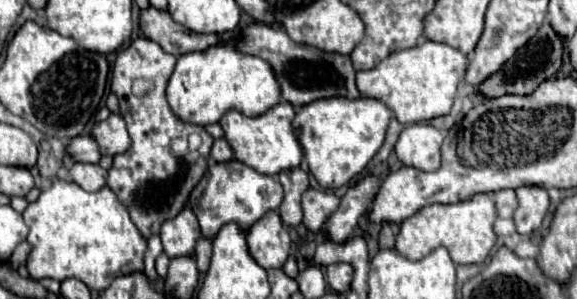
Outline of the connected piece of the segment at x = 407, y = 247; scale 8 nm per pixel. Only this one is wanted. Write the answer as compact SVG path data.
M479 193L467 201L453 205L427 205L401 223L395 249L407 259L423 259L437 247L445 247L457 265L483 263L497 243L493 223L497 219L495 201L487 193Z

